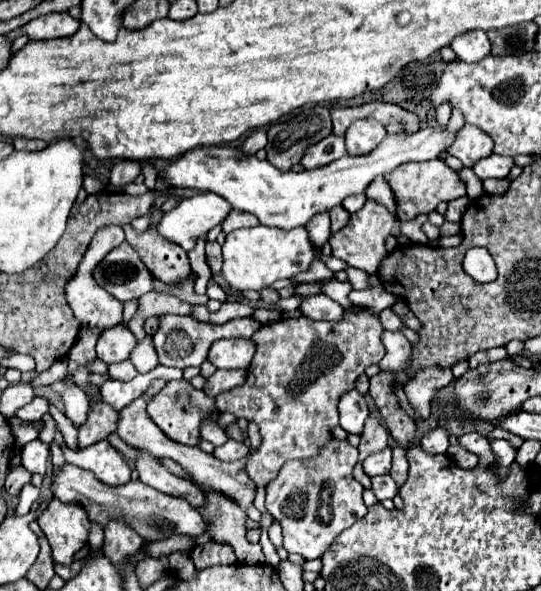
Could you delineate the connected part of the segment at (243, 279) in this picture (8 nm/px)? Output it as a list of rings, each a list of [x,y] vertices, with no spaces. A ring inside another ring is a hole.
[[[257,225],[251,229],[237,229],[227,235],[223,243],[223,277],[239,293],[261,291],[271,287],[277,279],[291,277],[299,271],[305,271],[315,257],[315,249],[307,239],[307,229],[297,227],[291,231]]]

